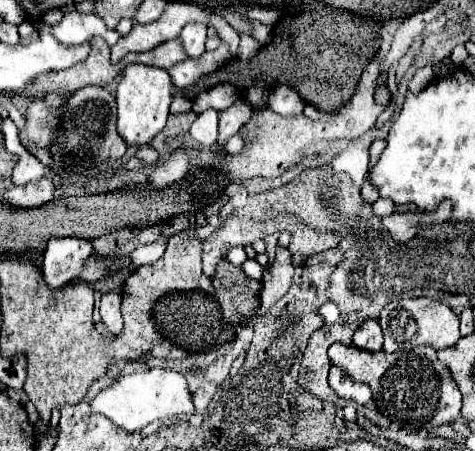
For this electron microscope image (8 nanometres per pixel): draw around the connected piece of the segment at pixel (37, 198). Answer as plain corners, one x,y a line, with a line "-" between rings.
40,178
22,186
10,186
4,192
4,200
14,208
38,208
56,198
54,182
48,178

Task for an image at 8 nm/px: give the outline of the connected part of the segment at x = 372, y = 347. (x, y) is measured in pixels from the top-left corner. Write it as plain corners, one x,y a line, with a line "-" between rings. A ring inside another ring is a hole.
366,320
354,334
354,346
368,352
382,350
382,330
376,320

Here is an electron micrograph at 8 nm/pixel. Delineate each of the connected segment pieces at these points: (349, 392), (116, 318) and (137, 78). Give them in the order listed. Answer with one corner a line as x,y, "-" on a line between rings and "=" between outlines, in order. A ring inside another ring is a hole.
330,368
330,376
328,376
328,384
330,388
344,400
352,400
360,406
366,406
372,398
370,388
366,388
364,384
358,384
354,380
350,380
350,376
346,376
340,368
=
106,292
100,298
100,316
106,328
112,334
122,332
122,314
120,314
120,294
116,292
=
128,64
124,68
122,80
116,86
116,102
118,102
118,134
128,144
148,144
164,126
168,118
168,108
172,102
172,78
168,70

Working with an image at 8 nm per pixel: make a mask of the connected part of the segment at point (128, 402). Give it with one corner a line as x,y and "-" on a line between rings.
152,368
140,374
120,376
110,388
102,390
92,400
92,412
108,416
116,426
120,426
126,432
138,432
156,420
168,422
180,416
190,416
196,412
196,408
192,404
188,382
182,374
166,368

